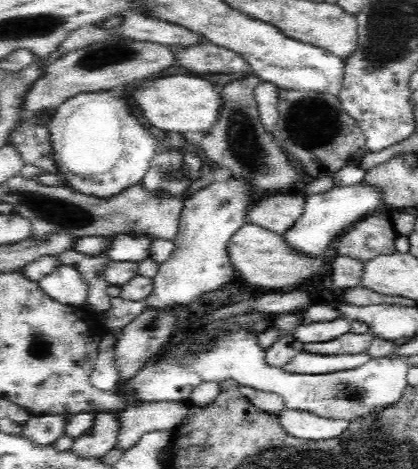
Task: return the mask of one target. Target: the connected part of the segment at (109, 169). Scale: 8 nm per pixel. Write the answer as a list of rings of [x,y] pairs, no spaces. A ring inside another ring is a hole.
[[[107,90],[85,92],[56,109],[48,127],[65,187],[87,196],[111,198],[142,182],[151,159],[158,154],[158,140],[133,116],[127,99],[127,95],[112,96]]]

